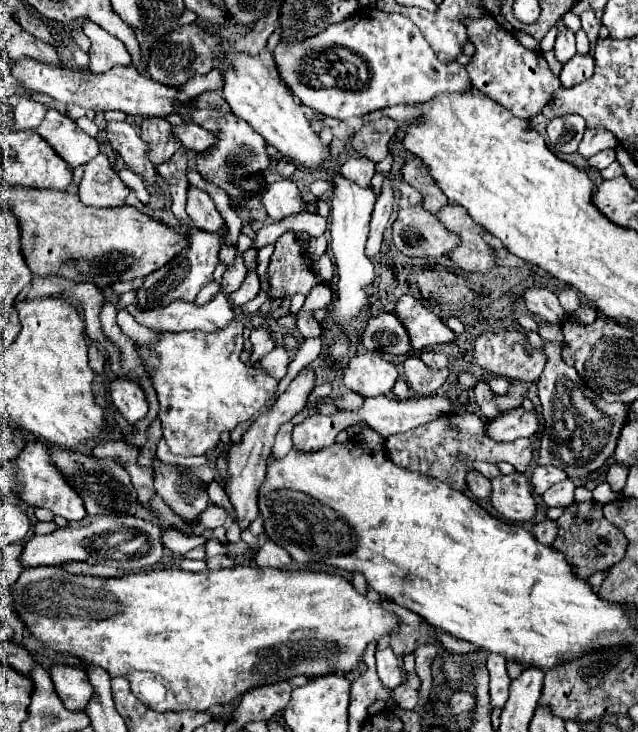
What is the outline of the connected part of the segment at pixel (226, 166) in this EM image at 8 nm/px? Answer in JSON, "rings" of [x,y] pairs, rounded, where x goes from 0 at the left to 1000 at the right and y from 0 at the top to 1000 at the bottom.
{"rings":[[[320,126],[320,128],[307,131],[304,145],[298,148],[298,158],[301,158],[304,169],[342,183],[342,194],[310,213],[310,219],[307,219],[310,235],[323,246],[339,249],[342,254],[348,254],[361,265],[361,270],[379,270],[376,281],[386,281],[379,276],[382,276],[382,270],[392,270],[392,265],[382,265],[379,260],[370,260],[361,251],[361,246],[364,243],[379,243],[386,238],[408,238],[411,240],[411,232],[417,232],[423,227],[423,216],[417,210],[414,189],[408,189],[404,180],[395,180],[395,175],[389,175],[389,169],[382,169],[382,164],[376,164],[373,158],[364,158],[364,150],[357,148],[357,139],[339,126]]]}

